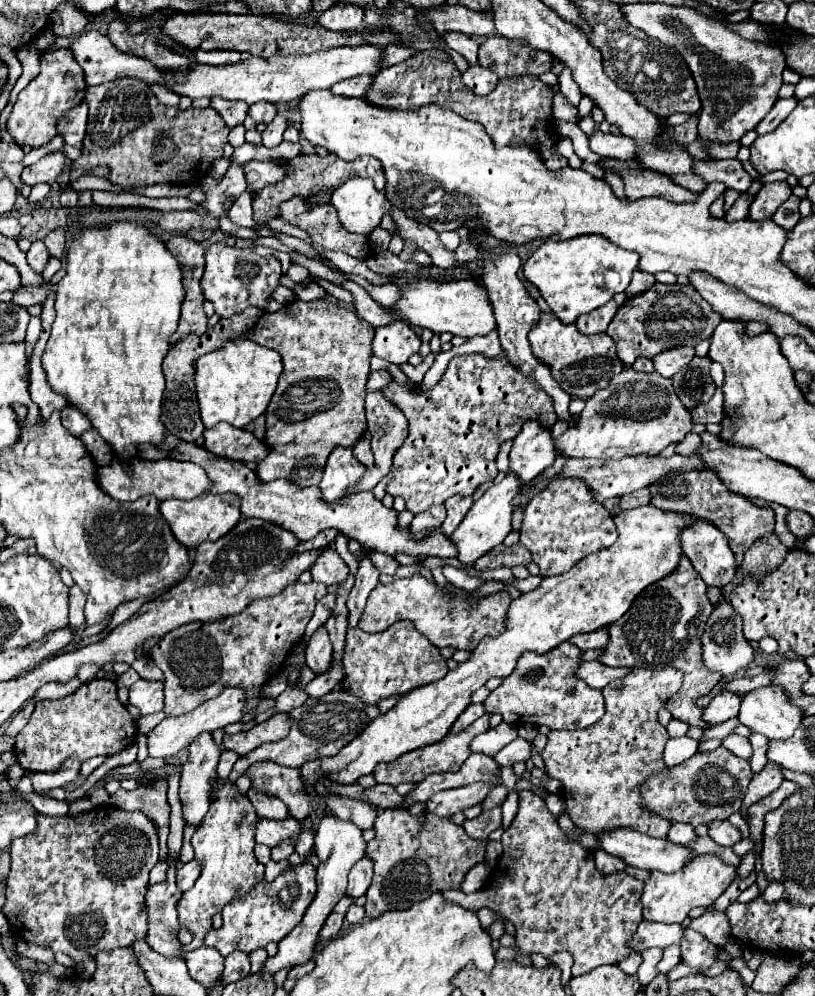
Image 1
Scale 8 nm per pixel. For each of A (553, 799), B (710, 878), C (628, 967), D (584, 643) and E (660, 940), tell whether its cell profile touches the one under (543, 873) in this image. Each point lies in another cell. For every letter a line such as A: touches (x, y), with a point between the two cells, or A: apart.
A: touches (548, 809)
B: touches (641, 901)
C: touches (624, 958)
D: apart
E: touches (632, 936)

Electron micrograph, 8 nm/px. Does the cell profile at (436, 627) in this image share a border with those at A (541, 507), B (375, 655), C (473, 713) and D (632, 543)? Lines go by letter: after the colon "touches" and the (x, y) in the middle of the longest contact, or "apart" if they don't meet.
A: apart
B: touches (399, 621)
C: apart
D: touches (500, 632)

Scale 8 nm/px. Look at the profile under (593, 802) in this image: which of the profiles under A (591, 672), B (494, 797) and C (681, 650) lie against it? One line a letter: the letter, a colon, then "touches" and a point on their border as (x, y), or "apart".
A: touches (615, 679)
B: apart
C: touches (662, 668)

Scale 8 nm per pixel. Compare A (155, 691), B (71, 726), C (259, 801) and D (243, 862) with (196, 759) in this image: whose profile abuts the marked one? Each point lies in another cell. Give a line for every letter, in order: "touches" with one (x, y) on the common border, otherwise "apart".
A: apart
B: apart
C: apart
D: touches (208, 800)

